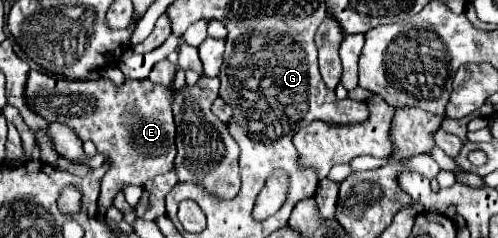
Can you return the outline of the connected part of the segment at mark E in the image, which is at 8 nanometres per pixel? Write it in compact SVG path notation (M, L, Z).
M32 70L26 84L26 98L32 110L44 120L64 122L78 132L80 140L92 140L96 150L112 162L101 182L98 199L100 216L105 216L114 196L124 186L144 186L146 180L174 168L176 126L170 108L170 88L152 84L148 78L126 80L124 86L114 86L110 80L96 76L92 80L68 80Z

